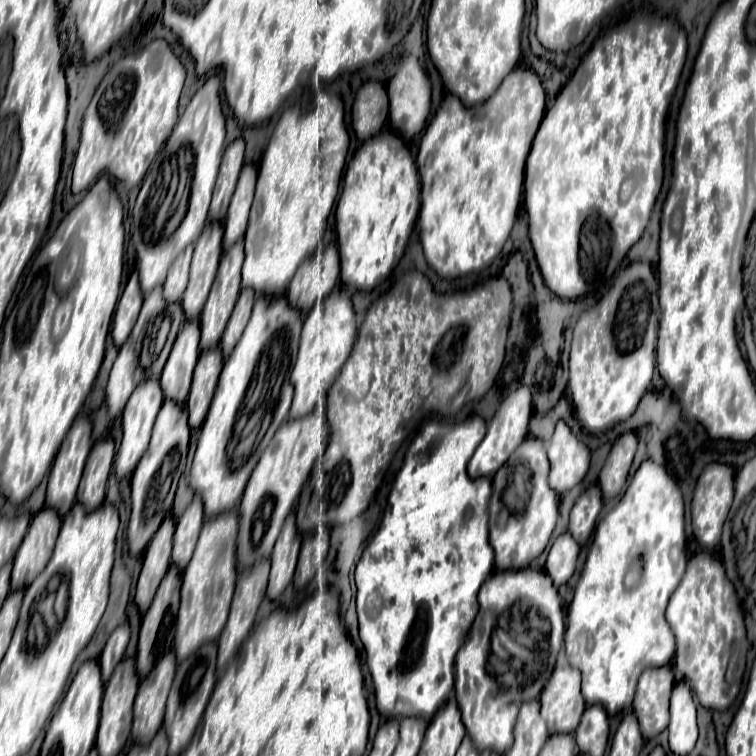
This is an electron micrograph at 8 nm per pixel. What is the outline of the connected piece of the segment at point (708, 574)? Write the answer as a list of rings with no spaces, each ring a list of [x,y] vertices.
[[[697,552],[689,558],[685,576],[669,600],[667,620],[677,636],[677,670],[689,680],[699,702],[717,710],[731,706],[741,688],[749,642],[739,598],[715,554]]]

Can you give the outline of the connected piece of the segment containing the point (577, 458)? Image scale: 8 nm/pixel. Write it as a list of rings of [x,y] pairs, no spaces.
[[[561,418],[555,424],[555,432],[547,442],[551,474],[549,484],[563,496],[575,484],[579,484],[589,468],[589,448],[573,434],[569,424]]]

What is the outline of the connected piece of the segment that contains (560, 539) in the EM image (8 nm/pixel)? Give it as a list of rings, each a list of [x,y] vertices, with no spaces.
[[[563,532],[553,540],[553,544],[549,546],[545,570],[553,578],[555,586],[565,584],[573,576],[577,554],[579,554],[579,544],[573,540],[569,532]]]

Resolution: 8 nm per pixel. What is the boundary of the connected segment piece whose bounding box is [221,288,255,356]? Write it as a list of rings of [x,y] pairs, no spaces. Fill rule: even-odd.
[[[243,288],[239,292],[239,298],[237,298],[237,304],[233,308],[233,314],[229,318],[229,324],[221,336],[221,350],[223,350],[223,356],[229,356],[235,342],[239,340],[247,320],[249,320],[249,312],[251,312],[251,306],[253,306],[253,298],[255,298],[255,292],[251,288]]]

